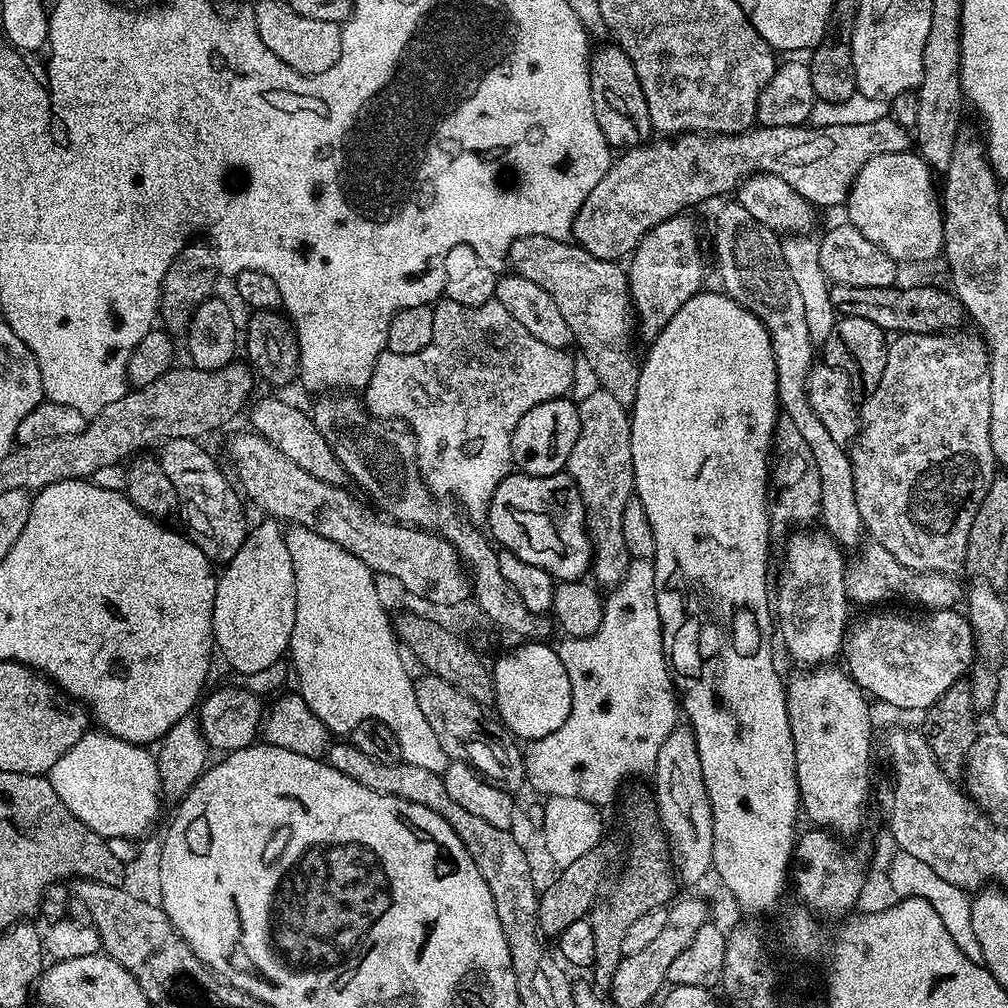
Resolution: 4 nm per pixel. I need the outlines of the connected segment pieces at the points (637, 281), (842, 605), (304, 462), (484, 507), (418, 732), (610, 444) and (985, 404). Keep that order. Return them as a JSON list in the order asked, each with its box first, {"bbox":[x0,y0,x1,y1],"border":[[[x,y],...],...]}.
[{"bbox":[627,214,705,342],"border":[[[679,214],[666,218],[658,226],[654,226],[640,239],[640,245],[630,257],[627,265],[628,289],[632,295],[634,320],[638,332],[651,342],[686,306],[686,302],[705,287],[704,284],[704,252],[700,249],[700,232],[688,214]]]},{"bbox":[774,530,850,666],"border":[[[796,530],[787,537],[784,548],[784,577],[774,588],[774,612],[778,617],[778,636],[784,639],[784,648],[800,666],[824,666],[841,655],[844,633],[850,623],[850,601],[844,586],[846,558],[840,546],[823,530]]]},{"bbox":[246,396,345,484],"border":[[[264,396],[261,400],[255,400],[251,401],[246,412],[246,417],[248,416],[249,422],[252,423],[249,424],[251,431],[270,442],[287,460],[294,462],[294,466],[302,466],[306,474],[314,474],[314,478],[322,478],[322,482],[327,484],[345,483],[342,462],[338,462],[334,450],[330,450],[326,438],[320,433],[318,426],[314,426],[311,415],[305,409],[303,412],[276,396]]]},{"bbox":[362,298,577,526],"border":[[[444,298],[432,308],[432,313],[434,338],[430,338],[430,346],[418,350],[418,354],[394,354],[385,350],[370,374],[370,382],[362,389],[362,403],[373,416],[403,420],[408,425],[416,436],[420,479],[433,496],[451,498],[473,524],[480,526],[485,523],[494,490],[513,471],[514,426],[518,426],[526,410],[571,393],[577,361],[571,351],[551,349],[538,342],[495,298],[473,308]]]},{"bbox":[262,527,450,774],"border":[[[289,527],[285,531],[284,541],[290,550],[290,562],[294,562],[296,579],[296,613],[290,664],[294,669],[294,680],[296,676],[300,683],[301,697],[283,694],[275,697],[277,700],[272,708],[270,704],[262,721],[263,743],[277,744],[282,746],[282,750],[294,750],[294,754],[320,758],[327,753],[330,743],[328,728],[332,732],[350,734],[358,722],[377,720],[390,726],[394,738],[398,738],[403,763],[443,774],[450,763],[445,741],[430,730],[430,722],[426,722],[426,714],[422,714],[422,706],[418,706],[416,686],[413,677],[408,677],[404,669],[404,660],[400,657],[402,648],[396,639],[393,621],[390,616],[388,620],[388,612],[376,589],[377,577],[361,560],[342,550],[342,546],[330,542],[330,538],[322,538],[322,534],[312,528]]]},{"bbox":[566,390,636,586],"border":[[[603,390],[591,392],[579,401],[578,407],[578,442],[574,442],[574,450],[570,450],[566,471],[578,486],[585,506],[584,522],[592,540],[591,575],[596,575],[597,585],[615,586],[627,577],[624,575],[630,565],[626,538],[622,538],[622,510],[626,502],[633,499],[636,486],[630,458],[630,412],[614,394]]]},{"bbox":[850,331,998,574],"border":[[[964,331],[897,335],[889,343],[882,382],[859,405],[860,432],[850,448],[854,494],[865,533],[914,572],[956,574],[964,568],[970,522],[998,474],[990,450],[988,350],[975,331]]]}]

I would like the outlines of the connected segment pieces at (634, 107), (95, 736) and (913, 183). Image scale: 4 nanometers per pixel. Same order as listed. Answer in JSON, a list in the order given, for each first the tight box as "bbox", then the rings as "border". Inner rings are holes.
[{"bbox":[586,42,654,150],"border":[[[608,42],[605,48],[591,53],[586,70],[590,74],[592,118],[598,122],[598,130],[606,138],[609,149],[623,150],[645,143],[654,129],[646,106],[646,94],[642,94],[642,82],[638,82],[638,74],[634,74],[634,62],[630,62],[615,43]]]},{"bbox":[46,730,162,838],"border":[[[103,730],[85,732],[82,738],[78,738],[78,742],[74,742],[74,746],[70,746],[70,750],[66,750],[66,754],[62,754],[62,758],[58,758],[58,762],[54,762],[52,769],[46,773],[46,778],[50,786],[54,786],[54,794],[62,798],[66,810],[70,810],[74,818],[105,838],[137,838],[155,822],[156,815],[160,812],[162,789],[155,755],[147,747],[114,738]]]},{"bbox":[847,151,944,261],"border":[[[915,151],[870,158],[848,191],[847,223],[866,234],[894,261],[937,259],[944,246],[944,210],[938,199],[937,181],[935,184],[932,179],[932,169]]]}]

